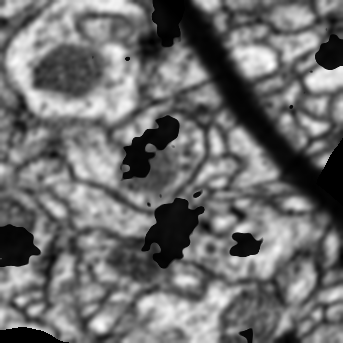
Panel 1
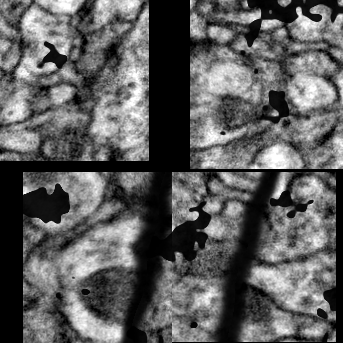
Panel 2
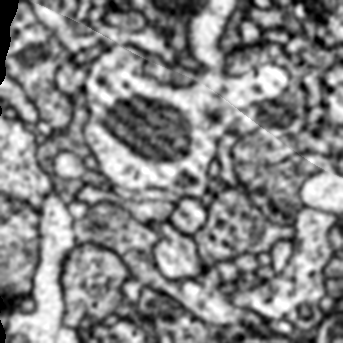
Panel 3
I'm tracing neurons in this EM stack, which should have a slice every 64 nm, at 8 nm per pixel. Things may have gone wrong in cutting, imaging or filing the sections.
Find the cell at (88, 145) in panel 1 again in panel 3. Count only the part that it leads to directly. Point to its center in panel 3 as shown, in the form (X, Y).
(177, 256)

